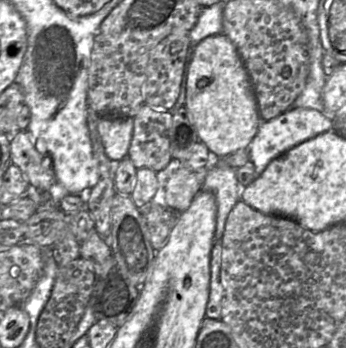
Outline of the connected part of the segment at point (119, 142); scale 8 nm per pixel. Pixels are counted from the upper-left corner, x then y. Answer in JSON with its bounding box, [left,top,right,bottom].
[98,117,133,161]

